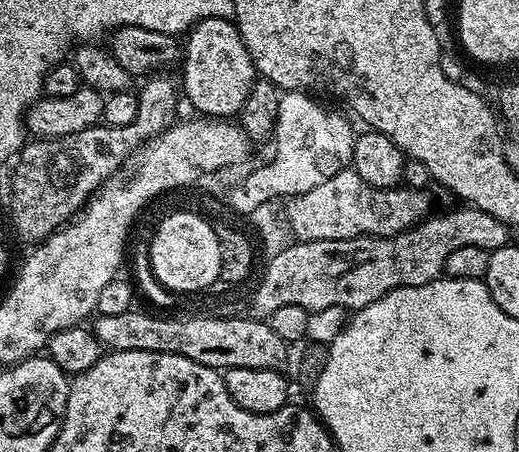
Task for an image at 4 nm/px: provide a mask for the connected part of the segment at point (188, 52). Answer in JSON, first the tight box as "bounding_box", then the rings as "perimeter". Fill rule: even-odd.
{"bounding_box":[181,16,257,118],"perimeter":[[[226,16],[217,18],[205,18],[198,20],[194,28],[185,36],[185,47],[181,52],[181,69],[183,68],[183,80],[181,76],[181,92],[187,100],[196,108],[198,115],[203,118],[235,118],[243,111],[245,98],[253,90],[257,79],[255,63],[241,38],[239,28],[234,19]]]}

